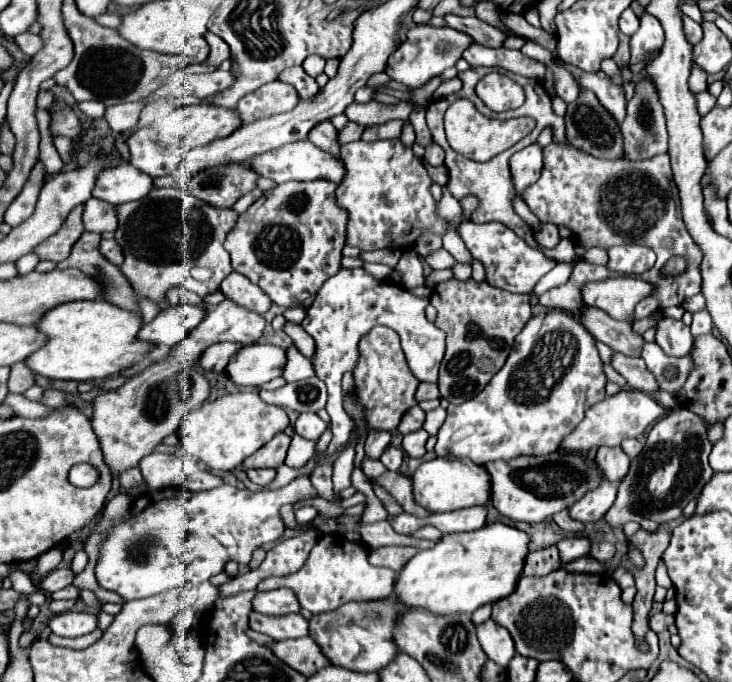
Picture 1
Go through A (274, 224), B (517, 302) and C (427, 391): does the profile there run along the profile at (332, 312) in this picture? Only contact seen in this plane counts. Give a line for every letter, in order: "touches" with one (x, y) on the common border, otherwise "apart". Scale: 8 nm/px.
A: touches (325, 281)
B: touches (444, 350)
C: touches (429, 382)

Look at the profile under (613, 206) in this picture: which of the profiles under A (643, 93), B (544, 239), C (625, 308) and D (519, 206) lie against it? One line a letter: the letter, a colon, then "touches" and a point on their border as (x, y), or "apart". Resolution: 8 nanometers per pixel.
A: touches (643, 159)
B: touches (550, 222)
C: touches (645, 297)
D: touches (529, 209)

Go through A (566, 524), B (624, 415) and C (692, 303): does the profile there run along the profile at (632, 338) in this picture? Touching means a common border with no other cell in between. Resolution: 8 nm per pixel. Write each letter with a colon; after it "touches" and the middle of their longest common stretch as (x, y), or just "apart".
A: apart
B: apart
C: apart

